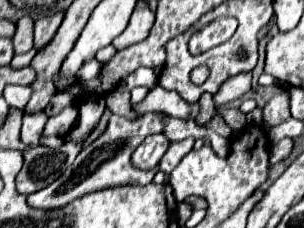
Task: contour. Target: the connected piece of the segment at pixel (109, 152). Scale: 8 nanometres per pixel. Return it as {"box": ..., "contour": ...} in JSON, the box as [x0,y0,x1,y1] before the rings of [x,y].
{"box":[26,114,162,210],"contour":[[[144,114],[138,120],[128,120],[128,118],[120,118],[120,116],[112,116],[108,122],[106,132],[96,138],[90,146],[84,146],[82,152],[76,156],[74,164],[70,168],[64,170],[64,174],[54,180],[50,186],[46,186],[44,190],[30,194],[26,198],[28,206],[32,208],[42,208],[42,210],[54,210],[54,208],[62,208],[72,204],[72,200],[78,200],[80,196],[86,196],[90,192],[98,192],[104,188],[116,188],[116,186],[130,186],[130,184],[148,184],[152,182],[154,174],[158,172],[158,168],[154,170],[136,170],[130,164],[130,154],[134,152],[134,148],[148,136],[148,134],[156,134],[162,132],[162,122],[158,116],[154,114]]]}

